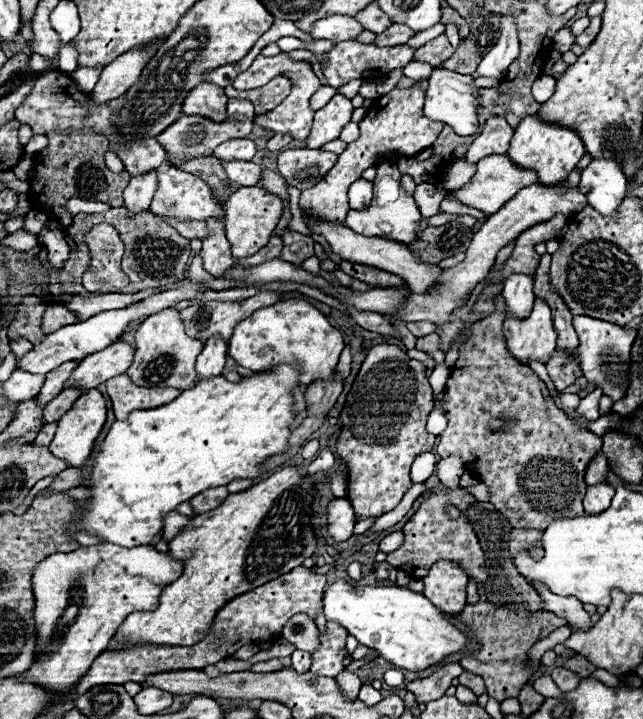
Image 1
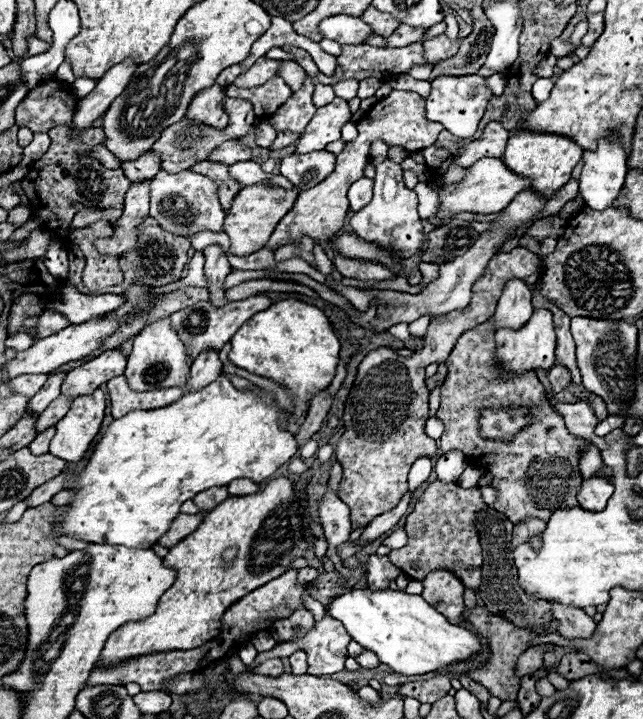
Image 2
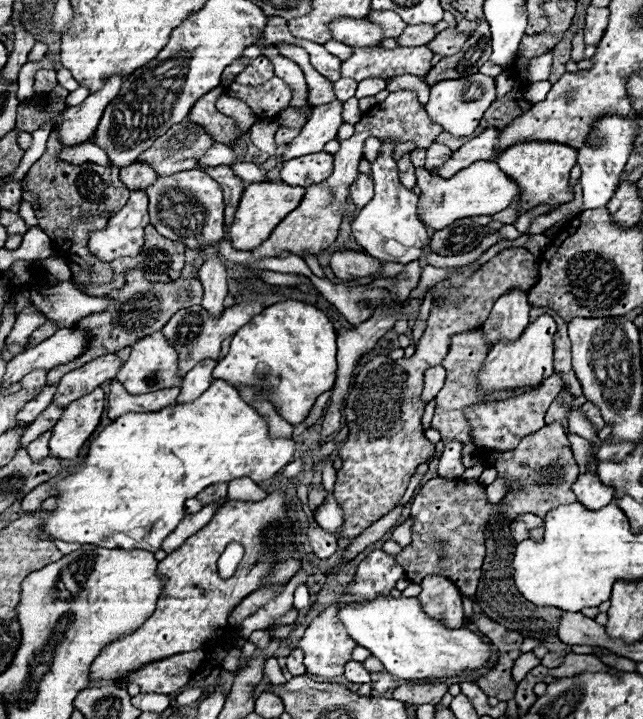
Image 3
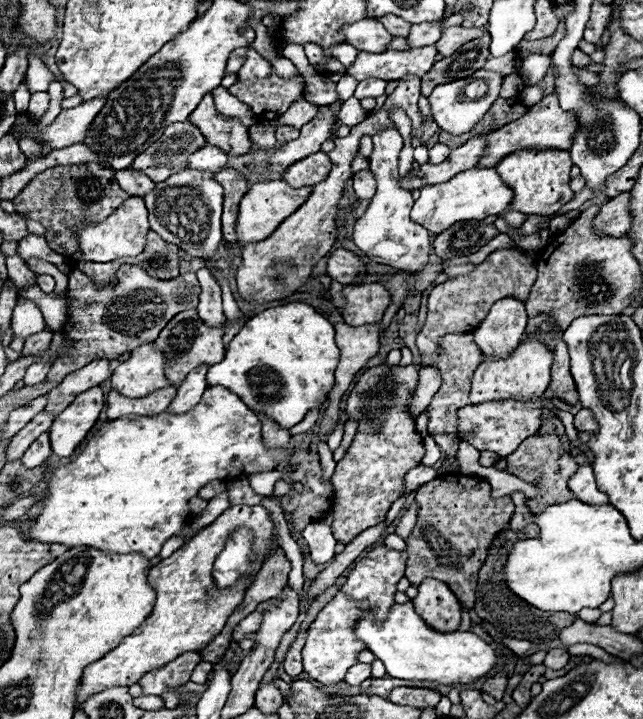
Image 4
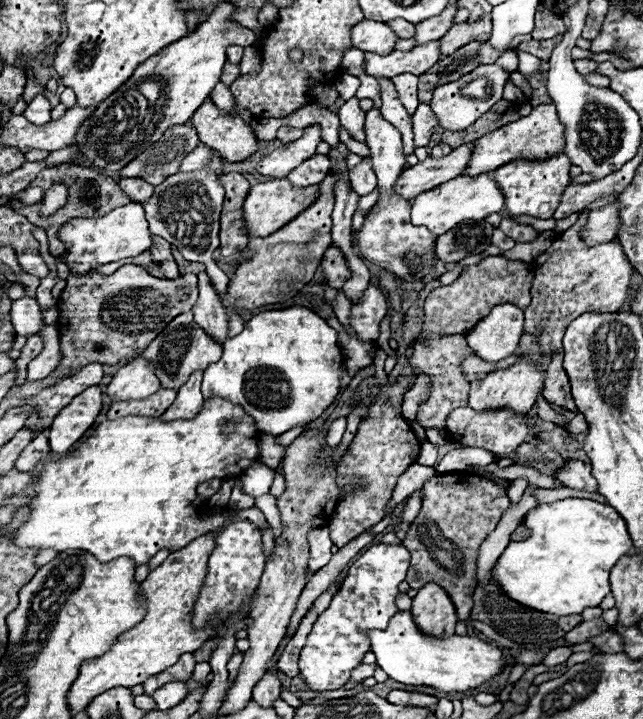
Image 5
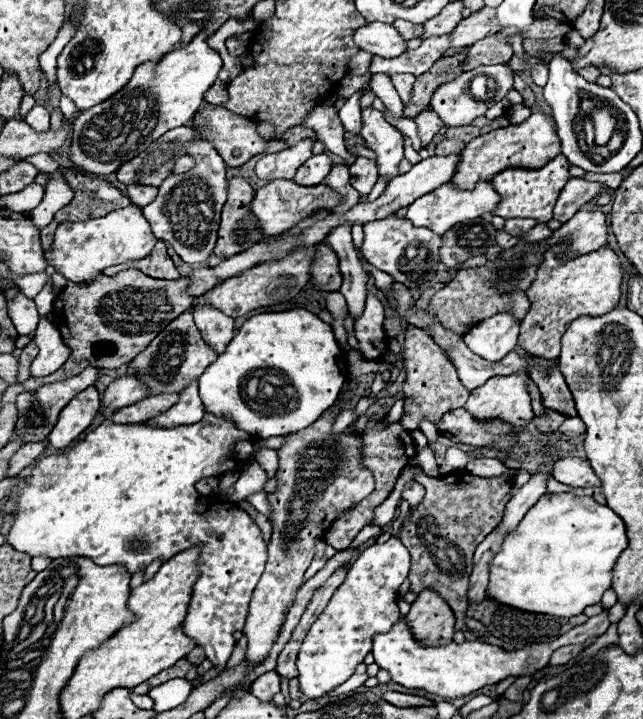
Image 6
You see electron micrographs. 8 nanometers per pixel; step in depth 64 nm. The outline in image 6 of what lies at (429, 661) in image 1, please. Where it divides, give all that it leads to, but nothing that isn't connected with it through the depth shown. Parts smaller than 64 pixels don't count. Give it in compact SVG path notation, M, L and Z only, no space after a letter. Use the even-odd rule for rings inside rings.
M604 608L604 612L592 616L586 624L572 628L568 634L556 638L554 642L544 642L544 644L532 644L526 646L522 650L502 650L498 646L492 644L484 644L484 642L464 642L464 644L454 644L450 642L448 646L420 646L412 634L410 628L406 624L406 620L396 622L396 626L388 632L388 634L378 634L374 640L374 658L376 664L384 670L388 670L392 674L392 680L396 684L402 684L406 688L416 688L416 690L424 690L430 694L438 694L446 700L454 700L454 698L462 698L468 696L484 686L492 686L498 684L502 680L506 680L508 676L530 676L536 670L542 670L548 666L550 656L554 650L568 646L568 644L580 644L586 642L590 636L600 636L606 632L606 628L610 626L608 620L608 610Z

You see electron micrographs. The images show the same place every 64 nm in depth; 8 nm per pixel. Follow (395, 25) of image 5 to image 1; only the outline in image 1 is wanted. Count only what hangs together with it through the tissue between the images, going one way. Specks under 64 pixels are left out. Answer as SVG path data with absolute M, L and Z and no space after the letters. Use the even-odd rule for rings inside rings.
M376 2L368 4L364 10L360 10L360 14L356 14L356 20L360 20L360 24L374 32L374 34L382 34L384 30L388 30L394 22L376 6Z

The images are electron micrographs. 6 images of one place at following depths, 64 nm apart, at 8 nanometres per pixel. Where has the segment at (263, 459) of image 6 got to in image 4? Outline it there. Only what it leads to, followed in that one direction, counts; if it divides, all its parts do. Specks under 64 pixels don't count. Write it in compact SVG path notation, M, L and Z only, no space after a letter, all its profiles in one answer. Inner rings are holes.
M260 416L262 420L262 440L268 448L286 448L288 446L288 430L282 430L278 428L270 418L264 418Z

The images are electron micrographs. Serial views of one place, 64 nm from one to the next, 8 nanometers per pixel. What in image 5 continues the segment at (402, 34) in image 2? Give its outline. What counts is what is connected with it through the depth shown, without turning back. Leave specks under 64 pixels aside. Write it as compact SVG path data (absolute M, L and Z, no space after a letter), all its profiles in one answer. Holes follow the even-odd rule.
M452 4L448 8L444 8L444 12L436 18L428 18L420 24L416 24L416 42L432 42L432 40L440 40L454 24L454 16L458 12L458 6Z

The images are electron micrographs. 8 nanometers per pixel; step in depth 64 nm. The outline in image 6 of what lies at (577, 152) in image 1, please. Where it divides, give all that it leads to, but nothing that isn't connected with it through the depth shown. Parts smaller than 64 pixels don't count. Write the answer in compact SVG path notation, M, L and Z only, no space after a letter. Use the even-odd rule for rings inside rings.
M558 154L552 158L544 168L538 170L522 170L522 168L510 168L492 178L494 190L500 194L498 206L492 210L494 216L502 216L504 220L510 218L534 218L538 222L550 222L552 220L552 208L560 196L560 190L570 180L568 176L568 160Z

